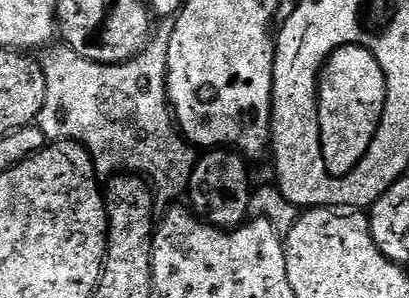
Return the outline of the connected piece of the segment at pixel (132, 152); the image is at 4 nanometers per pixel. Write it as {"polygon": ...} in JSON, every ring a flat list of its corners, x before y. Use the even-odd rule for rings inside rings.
{"polygon":[[165,24,161,30,159,27,145,50,118,64,86,60,63,44,49,45,38,58,46,76,46,100,35,120,35,125,42,128,45,139,52,142,76,142,83,146,92,158,97,175,126,173,143,176,150,183,155,197,159,201,161,198,164,204,179,199,176,197,187,191,198,157,197,147,180,133,168,101,168,41,171,35,171,25]]}

